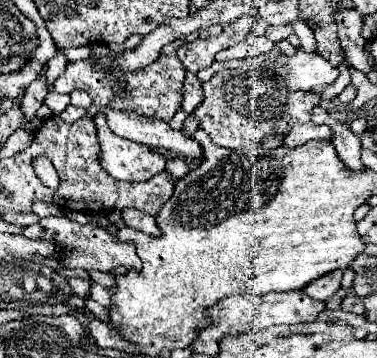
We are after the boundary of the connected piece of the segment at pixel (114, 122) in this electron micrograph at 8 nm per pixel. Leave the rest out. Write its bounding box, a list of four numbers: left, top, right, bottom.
[101,108,203,160]

